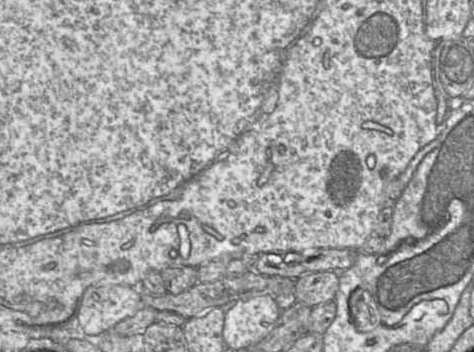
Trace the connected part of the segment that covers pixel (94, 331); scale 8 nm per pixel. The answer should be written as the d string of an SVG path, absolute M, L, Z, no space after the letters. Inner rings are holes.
M100 285L88 287L78 298L76 320L87 335L99 335L136 314L142 307L138 287Z

